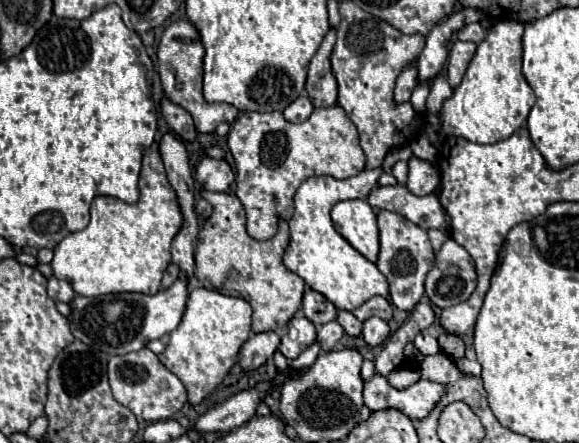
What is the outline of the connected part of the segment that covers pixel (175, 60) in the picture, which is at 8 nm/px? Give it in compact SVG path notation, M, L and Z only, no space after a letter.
M187 19L173 21L161 35L157 57L159 57L159 71L161 71L161 85L167 99L175 105L181 105L193 115L195 127L199 133L213 133L219 123L233 123L239 111L229 103L207 103L203 99L203 55L205 47L201 43L201 35L195 25Z

